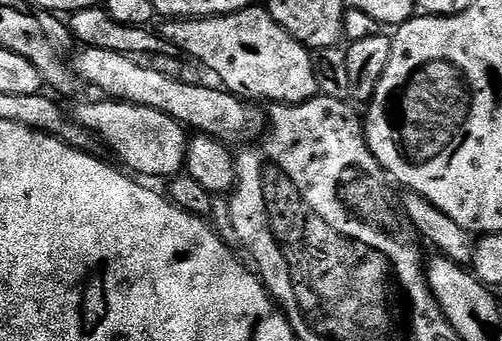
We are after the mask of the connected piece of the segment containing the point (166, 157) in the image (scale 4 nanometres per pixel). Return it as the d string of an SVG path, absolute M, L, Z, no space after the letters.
M98 98L98 101L80 105L76 119L89 132L95 133L101 143L103 140L127 164L125 167L139 177L169 178L183 171L188 143L187 129L160 110L139 104L125 104L122 100Z

